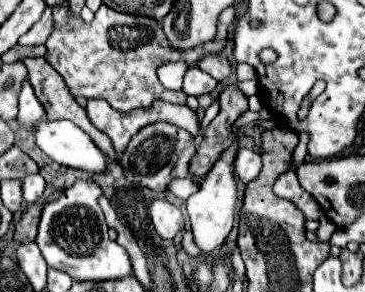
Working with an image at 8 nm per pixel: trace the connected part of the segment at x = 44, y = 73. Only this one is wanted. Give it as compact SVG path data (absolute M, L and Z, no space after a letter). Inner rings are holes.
M25 58L25 64L27 64L27 68L29 68L29 82L31 82L33 90L35 90L35 96L37 96L39 102L45 106L47 120L63 120L63 118L65 118L65 120L75 122L81 130L85 130L85 132L89 134L89 138L91 138L111 160L117 160L117 164L119 164L121 156L113 150L113 144L109 142L109 138L107 138L105 134L101 134L101 132L89 122L89 118L87 118L87 114L85 114L85 108L75 102L75 98L69 94L65 82L63 82L63 78L53 70L53 66L49 66L49 62L47 62L45 58Z

